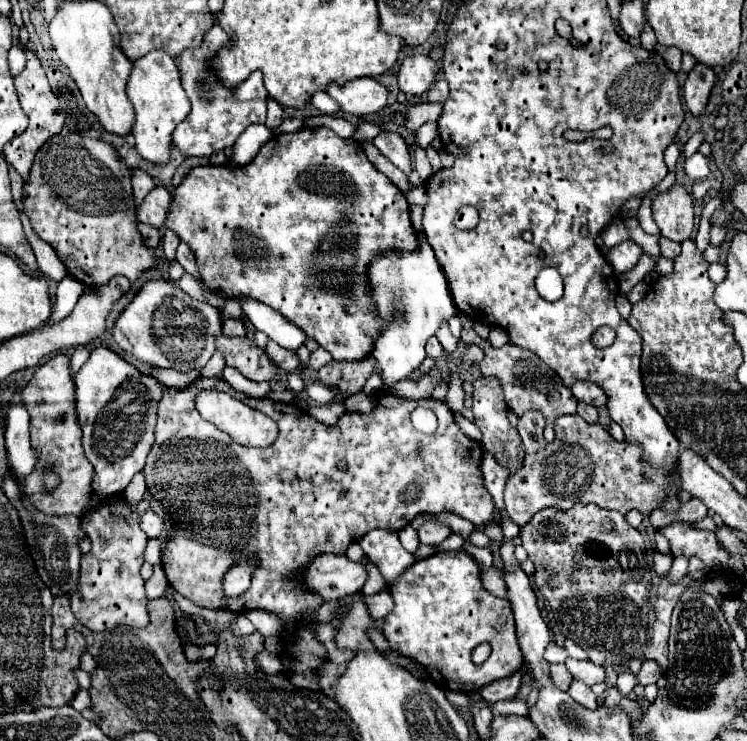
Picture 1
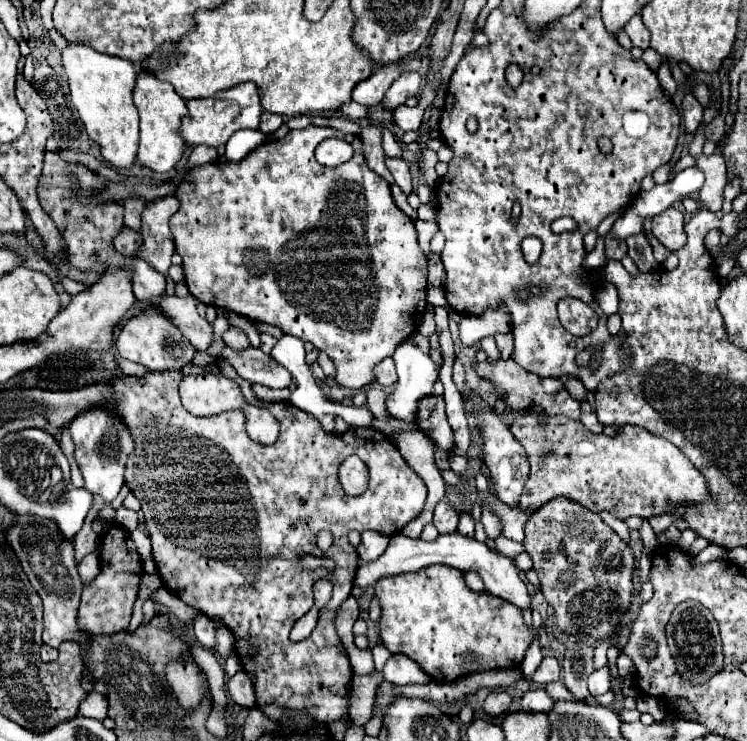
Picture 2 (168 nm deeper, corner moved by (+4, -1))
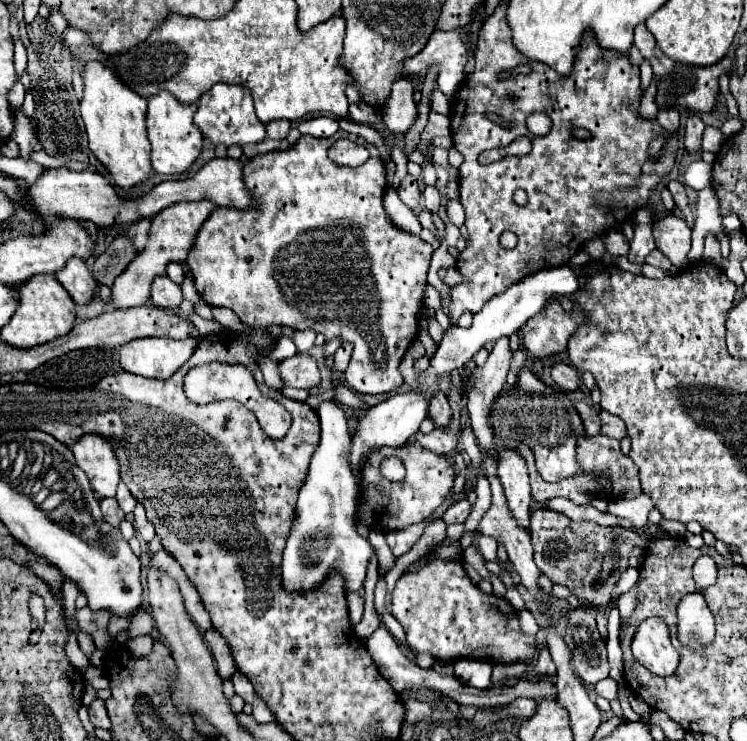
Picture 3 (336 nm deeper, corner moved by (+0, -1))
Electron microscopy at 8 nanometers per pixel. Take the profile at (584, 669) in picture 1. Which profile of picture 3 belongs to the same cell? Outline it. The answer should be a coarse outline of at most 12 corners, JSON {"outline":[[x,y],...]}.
{"outline":[[608,679],[598,681],[596,693],[608,701],[616,699],[618,683]]}

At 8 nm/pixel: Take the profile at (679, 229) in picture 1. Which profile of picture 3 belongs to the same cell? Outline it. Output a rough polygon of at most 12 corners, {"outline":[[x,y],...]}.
{"outline":[[664,215],[652,231],[656,247],[684,269],[692,229],[676,215]]}

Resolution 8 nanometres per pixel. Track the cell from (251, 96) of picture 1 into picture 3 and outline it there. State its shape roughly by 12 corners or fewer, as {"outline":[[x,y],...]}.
{"outline":[[214,85],[194,123],[214,145],[260,143],[266,127],[240,85]]}

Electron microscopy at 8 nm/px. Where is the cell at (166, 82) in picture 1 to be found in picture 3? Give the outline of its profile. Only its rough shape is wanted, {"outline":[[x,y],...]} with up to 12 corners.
{"outline":[[148,99],[152,167],[182,175],[202,151],[196,105]]}

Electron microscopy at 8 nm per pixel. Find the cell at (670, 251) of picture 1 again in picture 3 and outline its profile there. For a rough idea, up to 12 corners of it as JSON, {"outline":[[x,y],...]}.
{"outline":[[658,249],[646,257],[648,265],[666,269],[672,267]]}

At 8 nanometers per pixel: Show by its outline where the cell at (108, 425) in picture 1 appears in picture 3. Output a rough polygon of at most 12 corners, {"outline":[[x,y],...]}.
{"outline":[[84,435],[72,447],[100,497],[114,497],[120,473],[112,445]]}

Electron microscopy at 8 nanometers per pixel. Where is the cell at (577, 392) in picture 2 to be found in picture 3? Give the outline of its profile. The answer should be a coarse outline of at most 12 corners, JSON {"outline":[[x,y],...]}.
{"outline":[[566,363],[552,365],[554,381],[566,389],[578,389],[578,371]]}

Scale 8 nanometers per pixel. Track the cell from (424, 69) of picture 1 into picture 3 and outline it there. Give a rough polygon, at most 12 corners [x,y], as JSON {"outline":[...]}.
{"outline":[[406,79],[392,85],[382,121],[394,135],[406,133],[418,115]]}

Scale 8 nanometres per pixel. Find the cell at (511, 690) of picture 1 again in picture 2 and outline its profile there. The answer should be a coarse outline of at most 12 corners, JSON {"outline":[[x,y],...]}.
{"outline":[[492,691],[482,709],[488,715],[508,711],[512,697],[504,691]]}

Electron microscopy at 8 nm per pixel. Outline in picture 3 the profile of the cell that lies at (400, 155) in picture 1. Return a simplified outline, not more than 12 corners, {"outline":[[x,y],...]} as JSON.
{"outline":[[406,175],[398,195],[412,211],[420,205],[420,189]]}

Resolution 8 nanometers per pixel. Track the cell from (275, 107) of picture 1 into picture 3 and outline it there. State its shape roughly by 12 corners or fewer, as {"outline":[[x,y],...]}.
{"outline":[[270,121],[266,133],[270,139],[286,139],[290,121]]}

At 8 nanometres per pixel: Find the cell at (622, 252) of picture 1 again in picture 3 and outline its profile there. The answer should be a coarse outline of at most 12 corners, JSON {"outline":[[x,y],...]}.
{"outline":[[620,231],[604,235],[604,245],[610,255],[628,255],[630,243]]}

